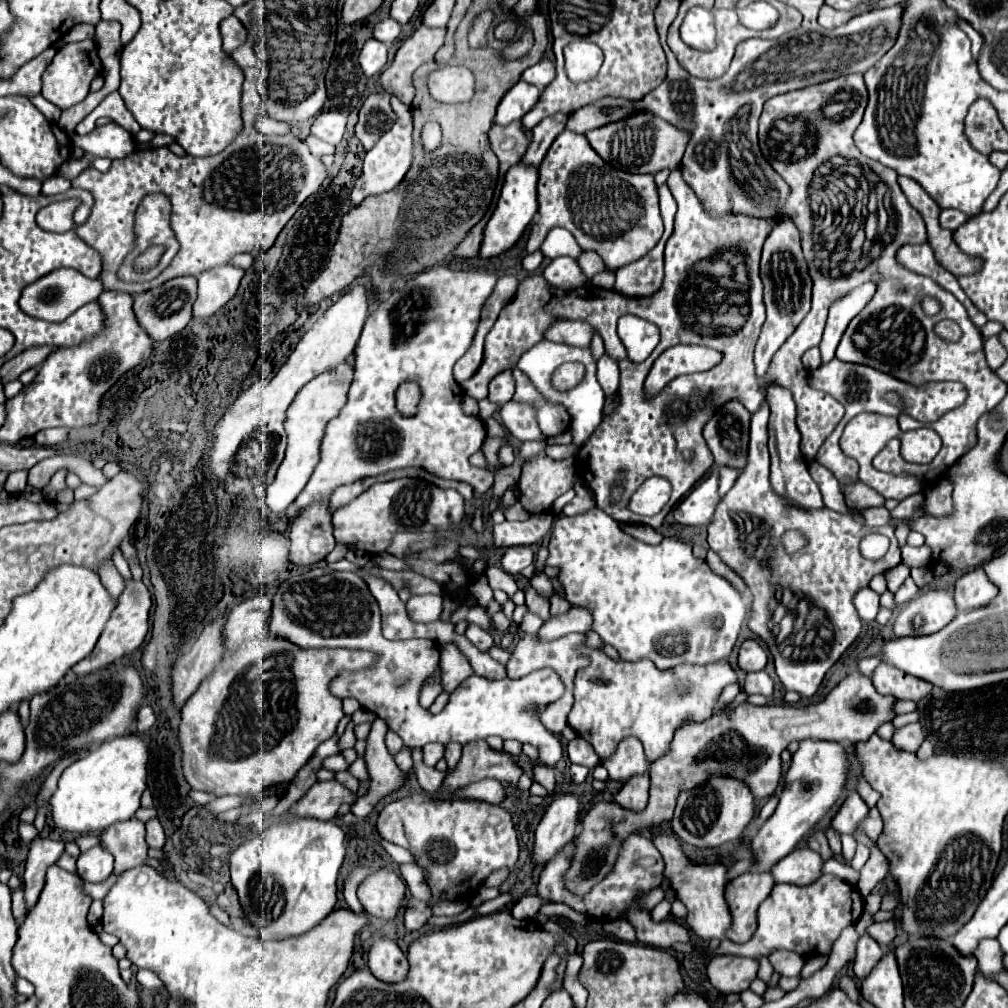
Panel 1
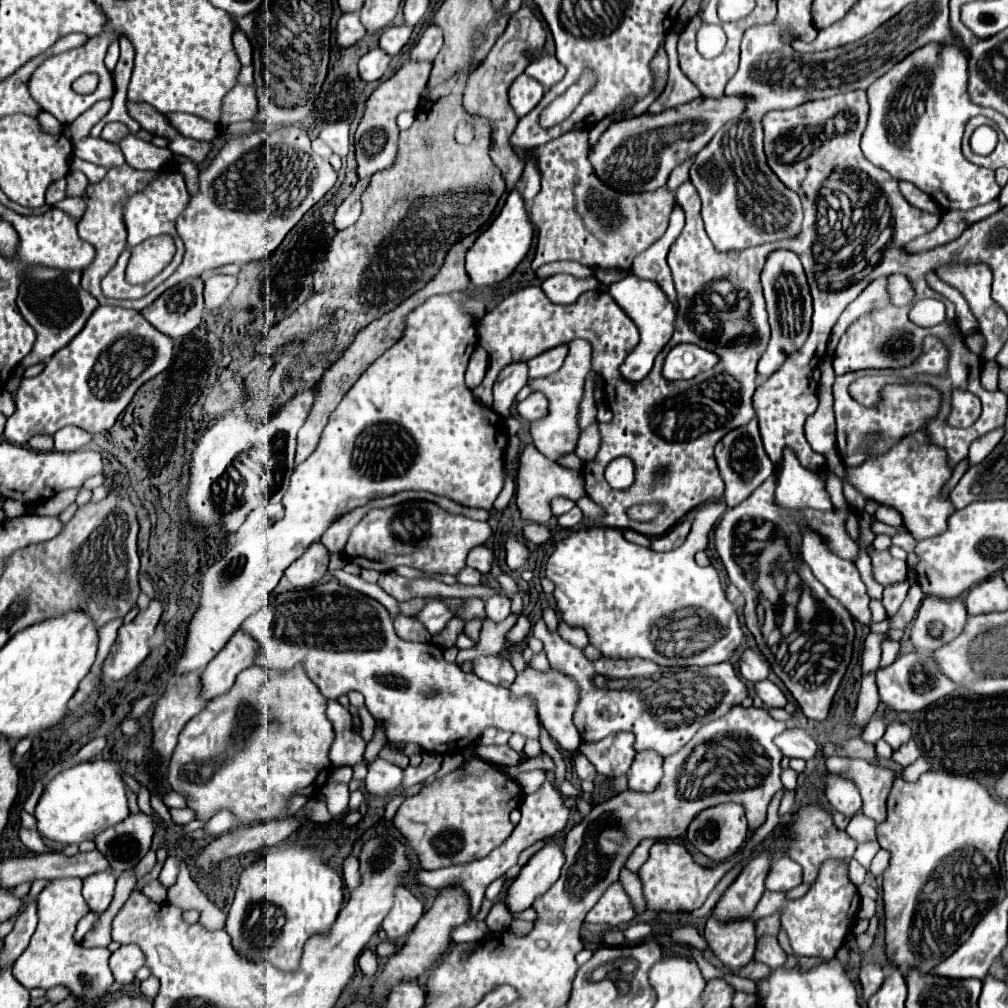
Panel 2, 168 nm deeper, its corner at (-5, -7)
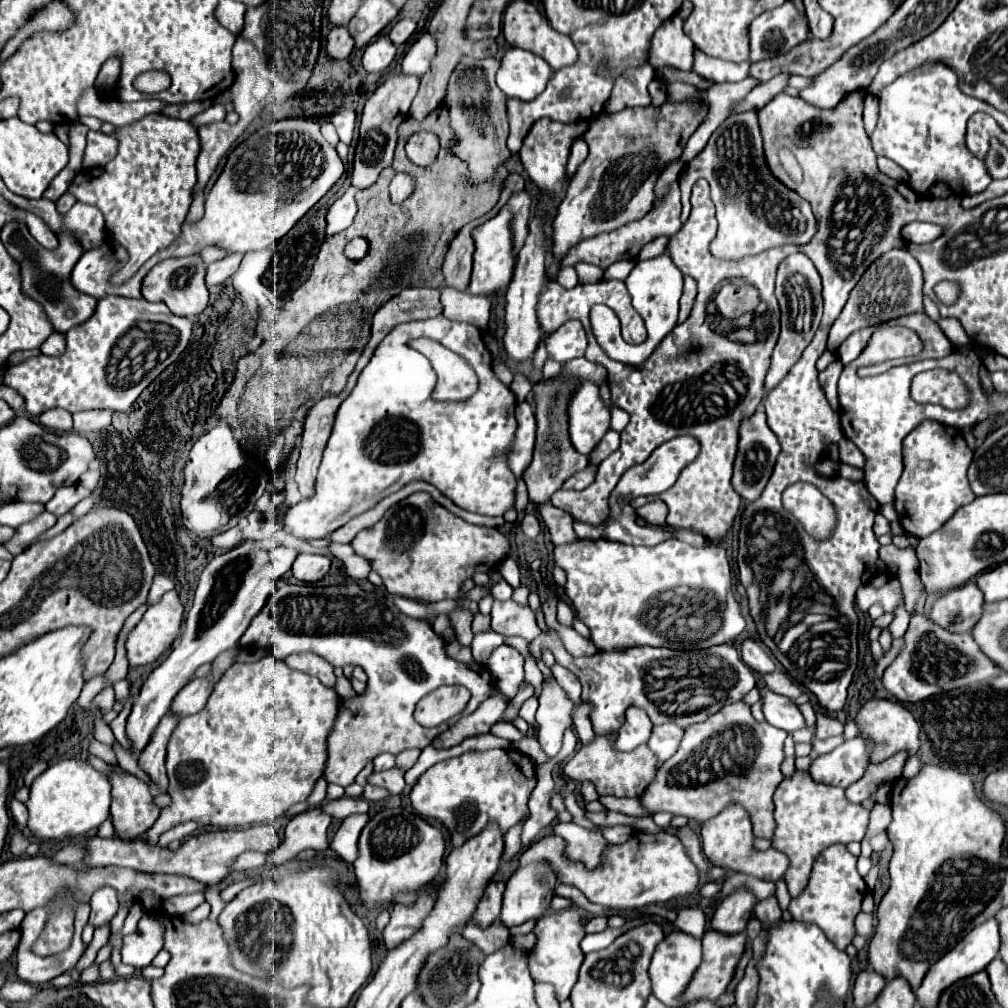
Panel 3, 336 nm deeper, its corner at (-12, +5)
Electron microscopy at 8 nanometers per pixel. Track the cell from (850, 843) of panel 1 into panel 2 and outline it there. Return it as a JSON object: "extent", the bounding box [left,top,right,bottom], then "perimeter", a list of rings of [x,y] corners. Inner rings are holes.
{"extent":[848,859,866,885],"perimeter":[[[852,859],[850,861],[850,865],[848,865],[848,869],[850,869],[850,881],[854,883],[854,885],[862,885],[864,883],[864,875],[866,875],[866,869],[856,861],[856,859]]]}

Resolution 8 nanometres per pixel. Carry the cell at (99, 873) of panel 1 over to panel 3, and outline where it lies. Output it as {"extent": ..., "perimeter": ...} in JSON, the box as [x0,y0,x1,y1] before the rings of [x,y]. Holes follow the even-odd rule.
{"extent":[89,887,119,929],"perimeter":[[[101,887],[93,893],[91,897],[91,917],[89,923],[97,929],[103,925],[109,925],[111,919],[117,915],[119,903],[117,903],[117,893],[111,887]]]}

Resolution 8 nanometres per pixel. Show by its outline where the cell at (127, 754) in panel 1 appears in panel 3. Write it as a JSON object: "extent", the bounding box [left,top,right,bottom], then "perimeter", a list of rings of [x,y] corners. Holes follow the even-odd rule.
{"extent":[25,759,111,841],"perimeter":[[[83,759],[59,761],[31,783],[31,793],[25,803],[29,811],[27,827],[39,839],[65,841],[83,837],[87,831],[97,829],[109,817],[109,797],[111,783]]]}

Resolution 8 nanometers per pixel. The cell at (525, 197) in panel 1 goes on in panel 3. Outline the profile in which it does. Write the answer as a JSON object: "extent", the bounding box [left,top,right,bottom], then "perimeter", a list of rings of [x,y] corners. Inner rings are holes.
{"extent":[467,207,515,295],"perimeter":[[[503,207],[497,217],[489,219],[487,223],[479,225],[473,231],[473,239],[475,239],[473,275],[471,275],[471,283],[467,287],[471,295],[493,295],[501,287],[509,285],[511,275],[513,275],[513,267],[515,267],[515,259],[513,259],[515,255],[513,255],[513,245],[511,245],[509,219],[511,219],[511,213],[507,211],[507,207]]]}

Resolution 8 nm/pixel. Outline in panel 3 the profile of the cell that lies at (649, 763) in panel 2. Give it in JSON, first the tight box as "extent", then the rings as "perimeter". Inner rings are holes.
{"extent":[649,723,685,761],"perimeter":[[[665,723],[665,725],[657,725],[651,733],[651,739],[649,739],[649,749],[659,757],[659,761],[667,761],[671,755],[675,755],[679,743],[681,743],[681,735],[685,731],[675,725],[675,723]]]}

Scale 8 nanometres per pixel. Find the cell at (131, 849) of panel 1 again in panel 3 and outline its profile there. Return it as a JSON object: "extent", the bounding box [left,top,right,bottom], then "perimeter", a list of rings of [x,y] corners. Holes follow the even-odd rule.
{"extent":[107,765,159,841],"perimeter":[[[111,765],[113,771],[107,773],[111,783],[111,819],[115,825],[115,835],[123,841],[135,841],[145,835],[149,827],[159,817],[159,807],[153,805],[153,795],[147,783],[135,775],[121,771],[119,765]]]}

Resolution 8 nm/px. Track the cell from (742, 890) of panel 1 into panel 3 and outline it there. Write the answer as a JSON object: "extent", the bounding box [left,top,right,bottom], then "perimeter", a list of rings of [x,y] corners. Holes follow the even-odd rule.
{"extent":[677,929,745,1007],"perimeter":[[[707,929],[703,935],[703,963],[701,963],[701,967],[697,967],[697,975],[693,975],[693,983],[689,983],[689,987],[685,987],[685,995],[681,995],[681,1003],[677,1007],[683,1007],[685,1003],[693,1003],[693,999],[713,999],[715,1001],[725,991],[727,983],[731,981],[743,951],[745,951],[743,933],[723,935],[713,929]]]}

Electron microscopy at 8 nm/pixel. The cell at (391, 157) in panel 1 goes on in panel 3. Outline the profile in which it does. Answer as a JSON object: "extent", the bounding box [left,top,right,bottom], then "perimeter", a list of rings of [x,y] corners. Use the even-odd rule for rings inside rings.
{"extent":[325,187,357,235],"perimeter":[[[349,187],[345,191],[343,197],[339,197],[327,211],[327,227],[325,233],[327,235],[337,235],[341,231],[345,231],[347,227],[351,227],[353,217],[357,213],[357,205],[355,205],[355,189]]]}

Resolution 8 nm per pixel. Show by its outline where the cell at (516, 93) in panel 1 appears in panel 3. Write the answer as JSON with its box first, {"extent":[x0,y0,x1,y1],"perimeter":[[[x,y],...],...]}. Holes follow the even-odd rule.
{"extent":[497,49,551,99],"perimeter":[[[507,49],[497,71],[497,87],[507,97],[535,99],[551,77],[551,67],[539,55],[525,49]]]}

